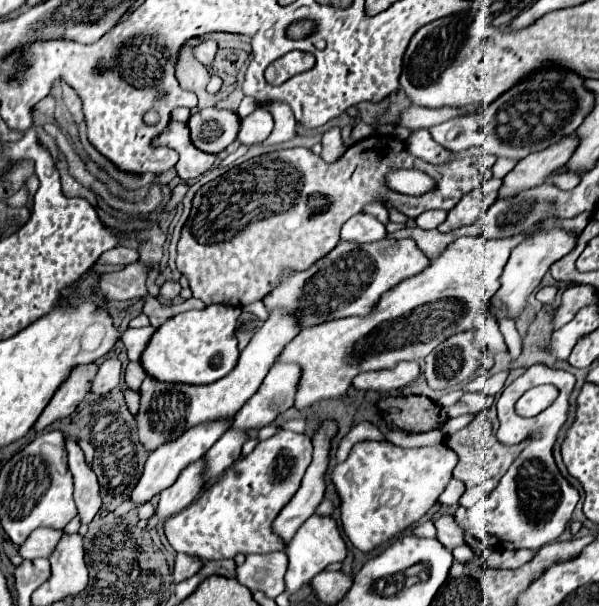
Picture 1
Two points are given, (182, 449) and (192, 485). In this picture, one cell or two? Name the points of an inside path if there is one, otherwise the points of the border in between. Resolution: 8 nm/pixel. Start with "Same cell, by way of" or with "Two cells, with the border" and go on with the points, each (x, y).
Two cells, with the border (159, 495), (164, 489), (172, 486), (178, 475), (190, 463), (198, 461), (198, 459), (205, 456)

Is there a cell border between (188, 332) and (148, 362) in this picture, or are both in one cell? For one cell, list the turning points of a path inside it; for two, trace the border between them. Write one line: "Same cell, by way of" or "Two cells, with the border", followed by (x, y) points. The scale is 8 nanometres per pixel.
Same cell, by way of (187, 346), (163, 365)

